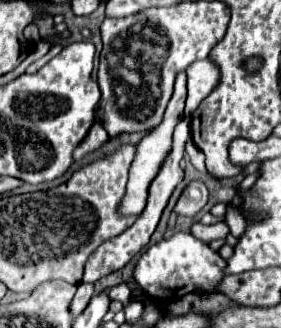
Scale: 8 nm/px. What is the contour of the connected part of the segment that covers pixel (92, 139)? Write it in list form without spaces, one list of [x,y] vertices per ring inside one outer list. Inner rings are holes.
[[[94,123],[90,133],[86,135],[86,139],[80,143],[80,147],[74,151],[74,161],[82,161],[88,153],[94,153],[96,149],[100,149],[104,143],[108,141],[108,133],[104,131],[104,127],[100,123]]]

